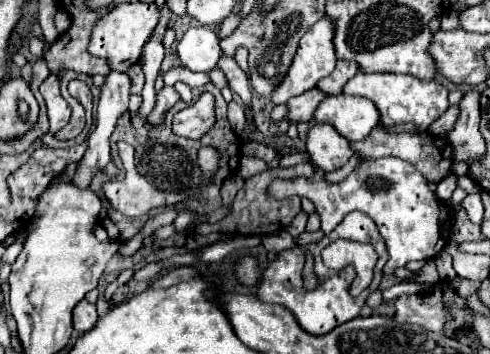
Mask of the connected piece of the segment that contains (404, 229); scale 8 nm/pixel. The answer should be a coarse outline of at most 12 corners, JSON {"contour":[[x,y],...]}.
{"contour":[[361,160],[341,184],[273,180],[309,198],[329,234],[353,210],[387,244],[385,274],[435,258],[451,210],[415,166]]}

